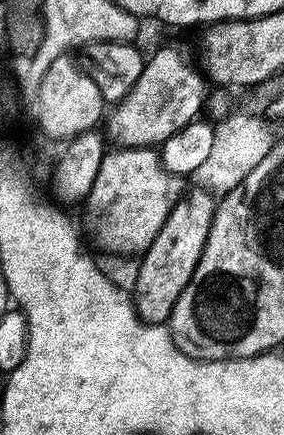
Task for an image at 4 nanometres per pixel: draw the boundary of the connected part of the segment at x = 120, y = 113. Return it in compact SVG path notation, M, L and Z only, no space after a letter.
M162 46L154 55L145 59L140 80L136 82L130 93L130 97L125 102L121 102L109 111L108 122L110 118L110 134L115 138L115 143L121 147L127 146L148 146L157 147L166 142L168 136L172 136L180 128L184 128L190 122L199 117L202 105L206 102L206 82L207 79L198 75L198 70L177 50L174 46Z

